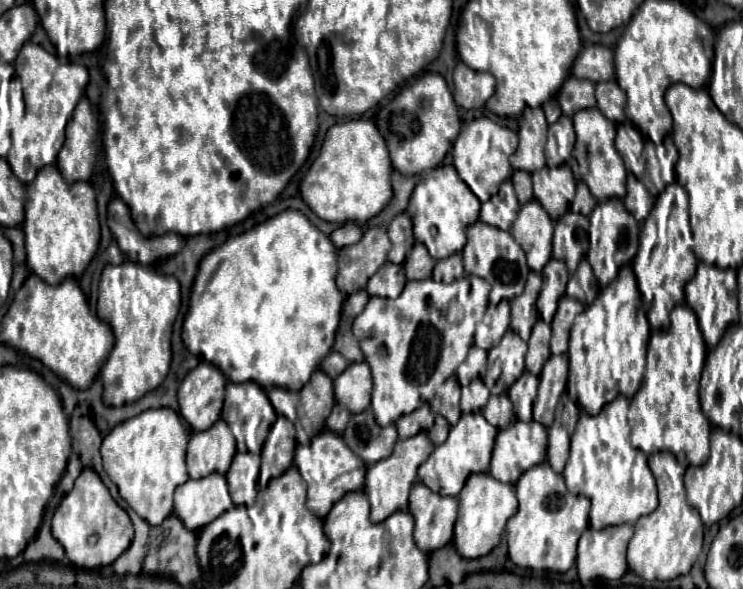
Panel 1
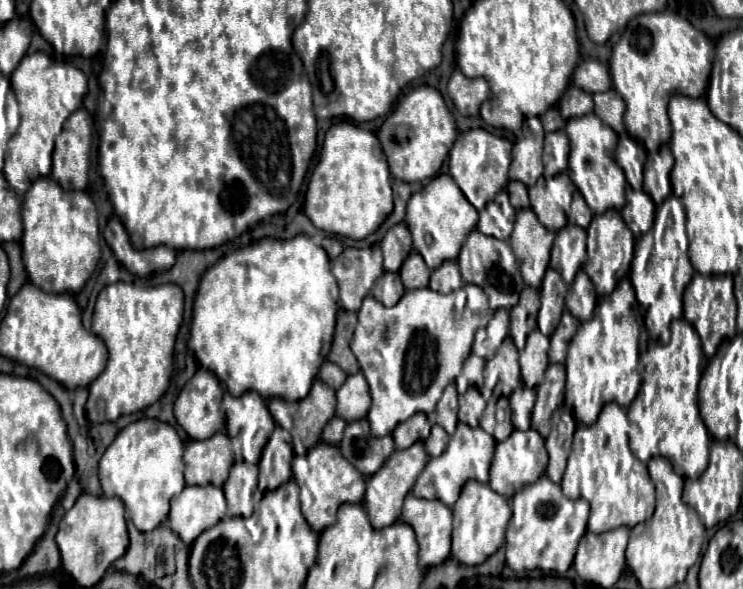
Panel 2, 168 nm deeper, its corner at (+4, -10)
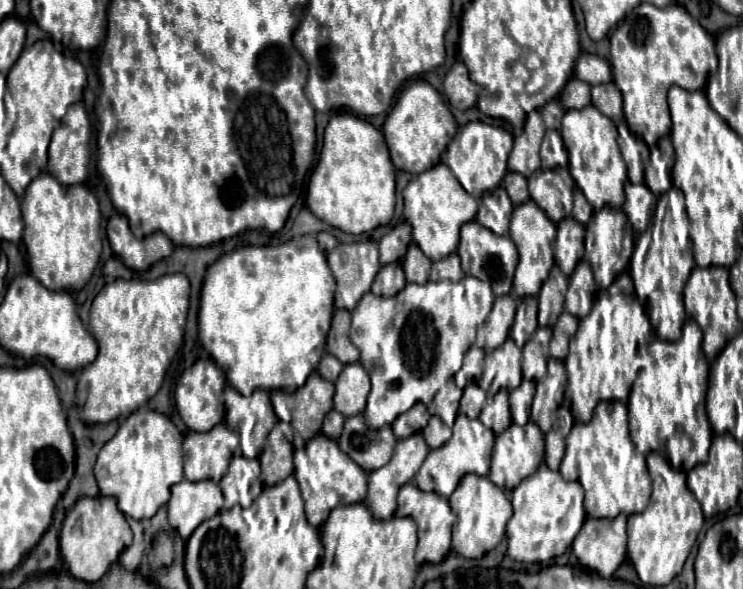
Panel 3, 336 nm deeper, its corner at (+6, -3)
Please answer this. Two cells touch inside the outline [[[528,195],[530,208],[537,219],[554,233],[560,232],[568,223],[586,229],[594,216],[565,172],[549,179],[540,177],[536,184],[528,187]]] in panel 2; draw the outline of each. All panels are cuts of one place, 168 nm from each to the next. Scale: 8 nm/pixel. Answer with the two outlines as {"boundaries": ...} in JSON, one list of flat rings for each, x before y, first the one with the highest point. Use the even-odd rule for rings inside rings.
{"boundaries":[[[559,173,549,179,540,177,536,184,528,187,530,208,545,228,554,233,560,232,568,224,568,211,576,190,568,173]],[[578,190,574,191,570,211,568,211,568,223,586,229,592,221,593,216,594,212,585,203,582,194]]]}

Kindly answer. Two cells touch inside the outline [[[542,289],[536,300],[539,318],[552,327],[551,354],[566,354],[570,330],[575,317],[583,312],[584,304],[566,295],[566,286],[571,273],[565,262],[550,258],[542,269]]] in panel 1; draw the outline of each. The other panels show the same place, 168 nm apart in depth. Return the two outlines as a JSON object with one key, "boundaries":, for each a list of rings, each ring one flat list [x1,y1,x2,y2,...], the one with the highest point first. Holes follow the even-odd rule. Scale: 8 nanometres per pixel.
{"boundaries":[[[550,258,540,273,542,289,536,300,536,308,539,318,551,325,560,298,566,295,566,286,571,273,566,269,565,262,555,258]],[[563,295,558,303,556,313,551,322,552,336,550,339,551,354,566,354,568,351,568,342,570,330,573,327,575,317,583,312,584,304,579,300,571,298,569,295]]]}

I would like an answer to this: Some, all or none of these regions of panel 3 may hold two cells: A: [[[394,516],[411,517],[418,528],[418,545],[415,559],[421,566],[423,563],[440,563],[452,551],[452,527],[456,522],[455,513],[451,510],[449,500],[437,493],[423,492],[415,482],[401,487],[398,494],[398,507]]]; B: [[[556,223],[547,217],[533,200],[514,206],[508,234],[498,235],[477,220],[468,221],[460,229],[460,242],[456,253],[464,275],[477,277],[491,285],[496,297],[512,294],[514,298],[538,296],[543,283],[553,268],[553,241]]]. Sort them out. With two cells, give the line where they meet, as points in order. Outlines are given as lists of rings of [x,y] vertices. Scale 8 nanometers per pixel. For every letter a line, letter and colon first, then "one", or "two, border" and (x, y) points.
A: one
B: two, border (508, 234), (518, 255), (518, 263), (514, 270), (512, 281), (512, 293)

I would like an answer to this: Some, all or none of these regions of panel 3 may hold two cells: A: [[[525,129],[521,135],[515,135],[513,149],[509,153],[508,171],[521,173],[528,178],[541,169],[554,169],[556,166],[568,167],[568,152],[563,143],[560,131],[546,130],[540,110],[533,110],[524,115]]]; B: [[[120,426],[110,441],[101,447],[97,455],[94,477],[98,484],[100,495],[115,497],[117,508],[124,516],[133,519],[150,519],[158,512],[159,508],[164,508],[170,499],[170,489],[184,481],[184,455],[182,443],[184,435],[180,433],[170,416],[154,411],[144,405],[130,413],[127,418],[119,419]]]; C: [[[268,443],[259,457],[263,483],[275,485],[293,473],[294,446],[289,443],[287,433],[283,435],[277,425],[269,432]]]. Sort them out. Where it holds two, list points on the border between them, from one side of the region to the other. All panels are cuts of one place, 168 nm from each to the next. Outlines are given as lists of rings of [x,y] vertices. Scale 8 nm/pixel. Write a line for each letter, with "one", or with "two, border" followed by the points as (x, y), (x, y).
A: two, border (546, 130), (539, 145), (540, 167)
B: one
C: one

